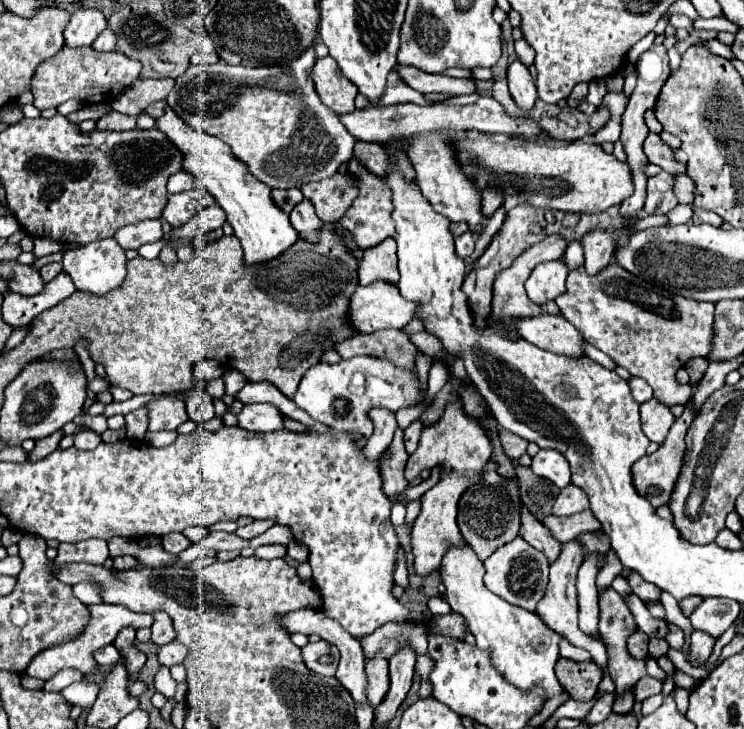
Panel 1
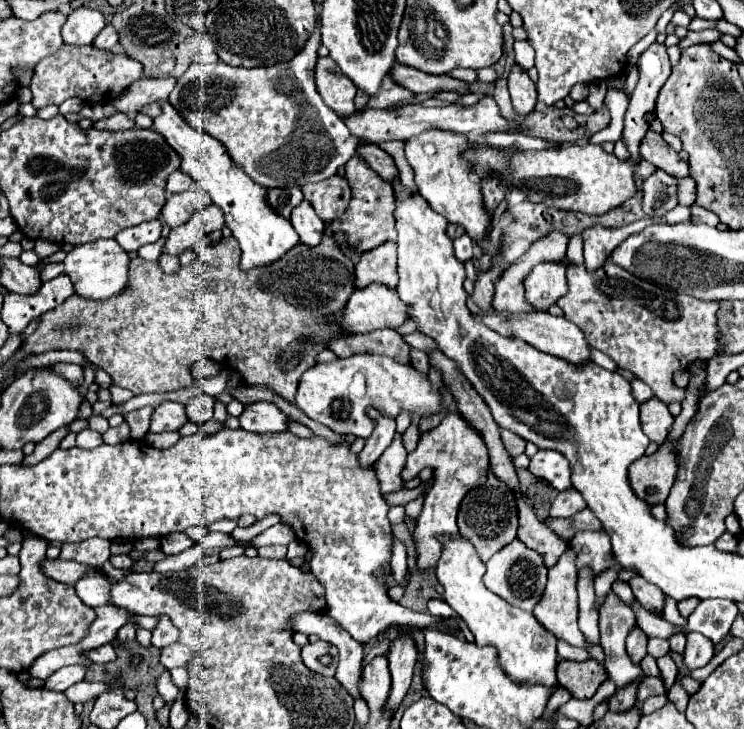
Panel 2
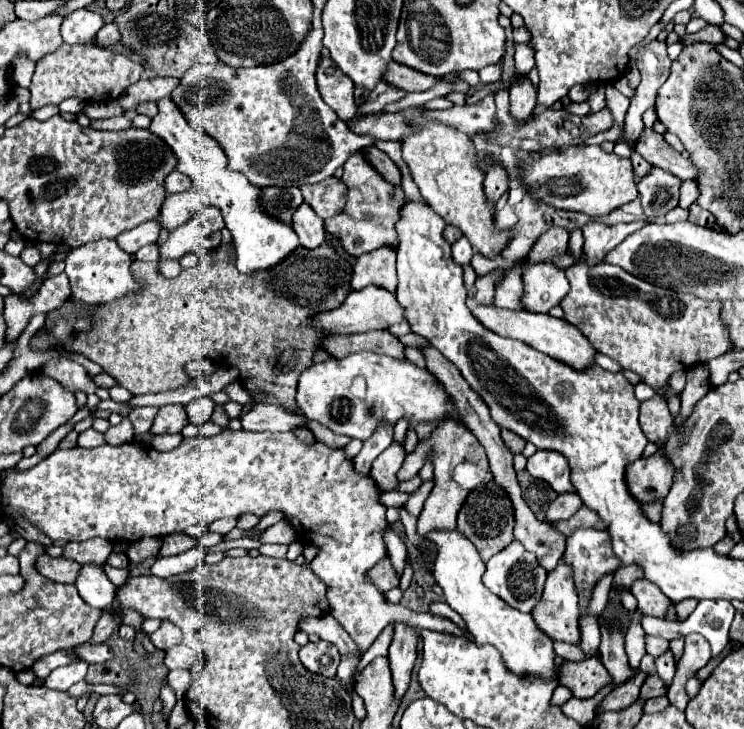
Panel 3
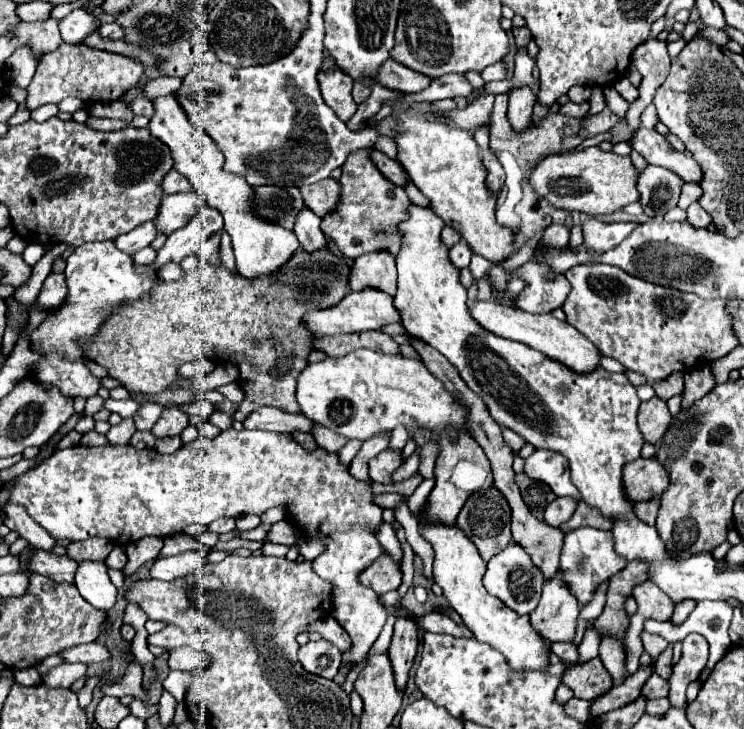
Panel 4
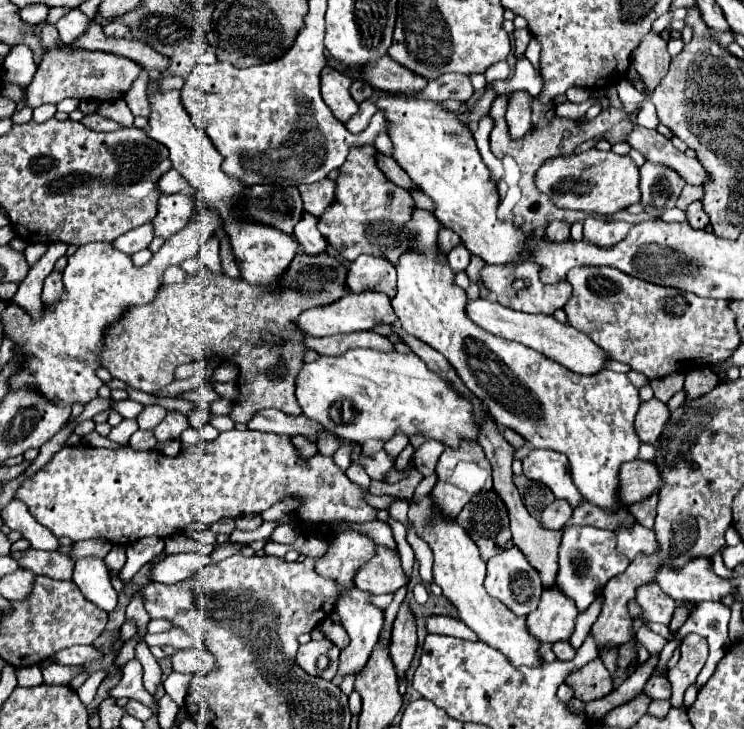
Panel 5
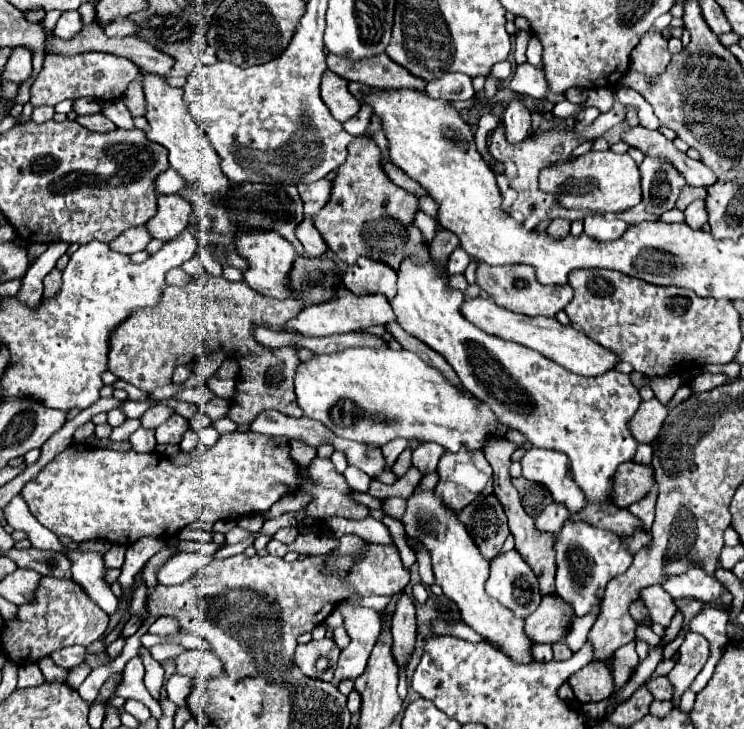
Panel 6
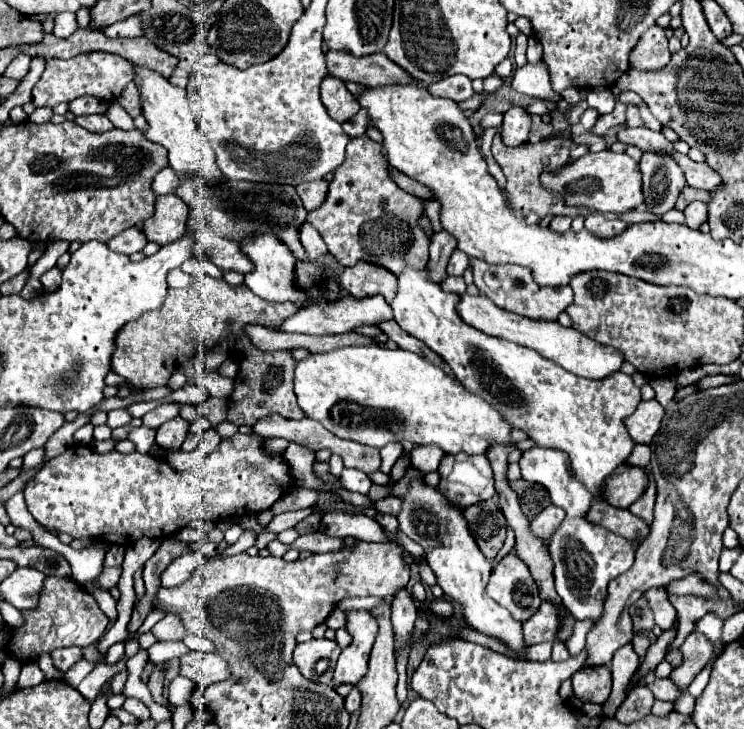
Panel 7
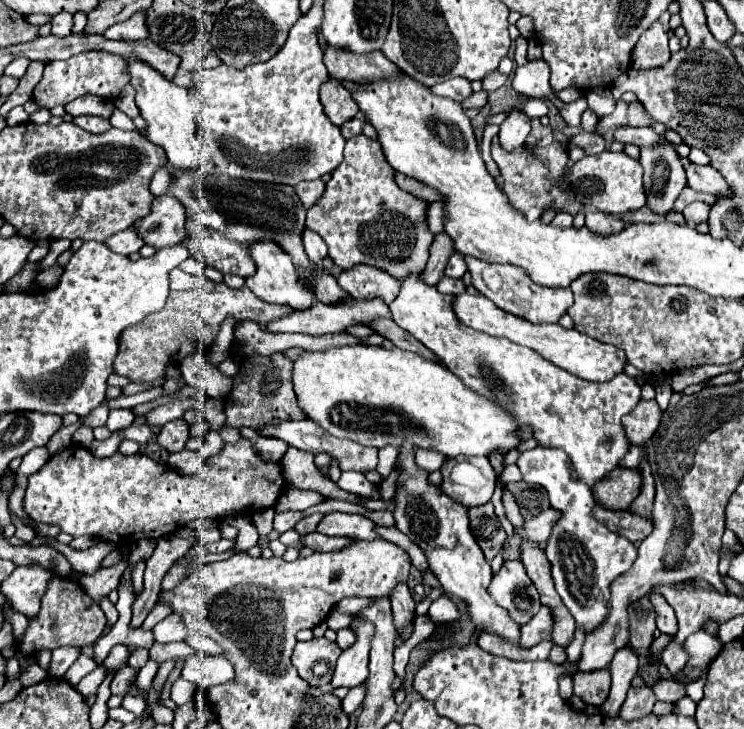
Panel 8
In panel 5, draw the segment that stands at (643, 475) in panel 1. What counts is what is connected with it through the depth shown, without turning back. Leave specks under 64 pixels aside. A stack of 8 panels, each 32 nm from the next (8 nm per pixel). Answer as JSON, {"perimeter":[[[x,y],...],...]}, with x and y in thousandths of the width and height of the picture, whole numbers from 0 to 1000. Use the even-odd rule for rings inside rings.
{"perimeter":[[[946,502],[946,505],[930,505],[930,510],[922,510],[922,527],[919,527],[922,551],[946,543],[965,524],[968,524],[968,519],[957,508],[952,508],[952,502]],[[849,631],[833,642],[833,683],[839,691],[863,689],[879,675],[887,675],[887,642],[882,634]]]}

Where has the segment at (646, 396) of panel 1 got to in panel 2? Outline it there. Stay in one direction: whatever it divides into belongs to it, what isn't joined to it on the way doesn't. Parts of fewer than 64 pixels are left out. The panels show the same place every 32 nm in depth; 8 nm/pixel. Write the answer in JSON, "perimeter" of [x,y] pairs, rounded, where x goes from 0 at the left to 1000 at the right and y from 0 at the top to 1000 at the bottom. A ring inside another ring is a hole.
{"perimeter":[[[849,521],[849,540],[858,551],[868,551],[874,549],[879,540],[876,540],[876,532],[871,532],[871,527],[866,527],[863,521]]]}

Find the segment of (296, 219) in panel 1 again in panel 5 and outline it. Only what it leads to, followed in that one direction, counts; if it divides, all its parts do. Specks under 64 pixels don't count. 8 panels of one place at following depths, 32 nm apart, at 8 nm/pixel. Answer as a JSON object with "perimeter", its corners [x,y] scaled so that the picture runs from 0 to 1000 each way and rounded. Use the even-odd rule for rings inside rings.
{"perimeter":[[[409,291],[409,296],[403,296],[403,302],[395,313],[395,324],[411,348],[430,348],[441,337],[435,324],[430,324],[425,302],[427,302],[425,296],[419,296],[417,291]]]}

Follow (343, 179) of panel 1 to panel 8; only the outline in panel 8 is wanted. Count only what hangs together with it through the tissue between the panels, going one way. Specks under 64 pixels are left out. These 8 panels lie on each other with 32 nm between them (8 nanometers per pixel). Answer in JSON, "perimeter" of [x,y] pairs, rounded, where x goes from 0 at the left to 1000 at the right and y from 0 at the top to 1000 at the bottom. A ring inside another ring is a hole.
{"perimeter":[[[419,247],[419,250],[403,250],[398,255],[398,266],[403,269],[409,285],[419,285],[419,280],[425,280],[425,274],[435,266],[438,252],[433,247]]]}

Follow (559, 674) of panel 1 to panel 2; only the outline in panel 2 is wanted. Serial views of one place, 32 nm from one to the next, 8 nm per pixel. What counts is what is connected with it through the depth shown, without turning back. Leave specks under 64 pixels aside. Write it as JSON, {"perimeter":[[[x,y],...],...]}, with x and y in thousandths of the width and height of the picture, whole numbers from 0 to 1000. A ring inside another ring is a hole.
{"perimeter":[[[798,903],[788,908],[763,908],[753,905],[747,914],[750,936],[758,941],[769,957],[788,960],[796,957],[804,947],[804,941],[817,930],[809,911],[804,911]]]}

